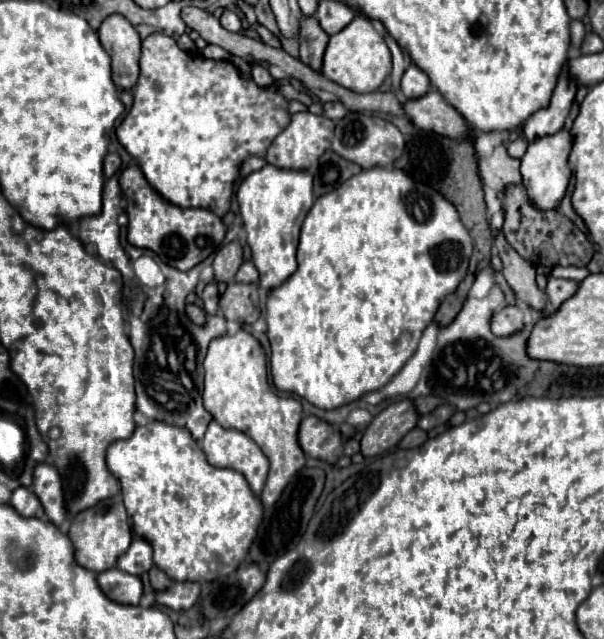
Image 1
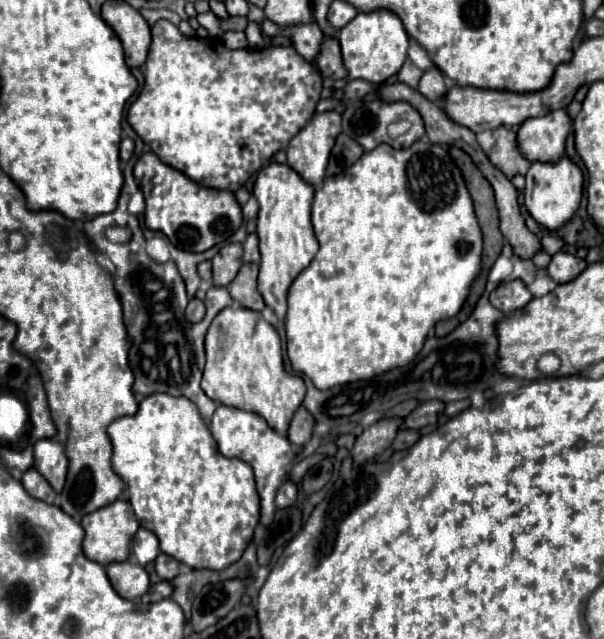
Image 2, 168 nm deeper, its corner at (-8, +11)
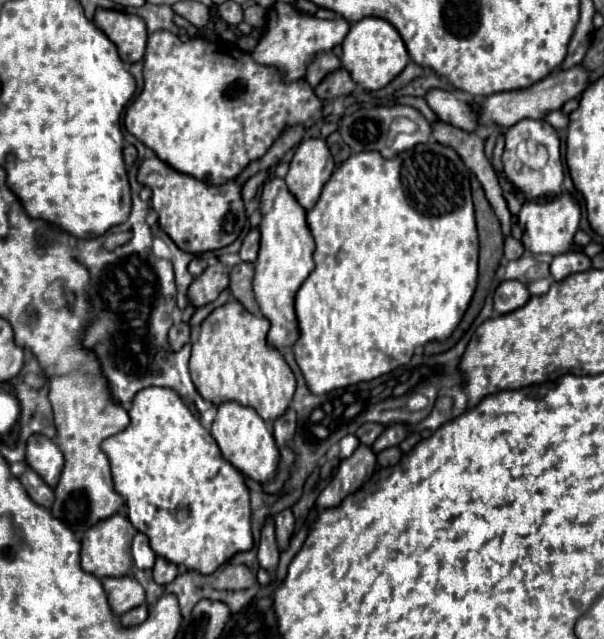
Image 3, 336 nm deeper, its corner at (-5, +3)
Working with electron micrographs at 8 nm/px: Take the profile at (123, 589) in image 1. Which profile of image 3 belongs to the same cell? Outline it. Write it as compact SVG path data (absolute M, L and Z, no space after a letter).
M121 576L121 578L103 578L101 580L111 610L121 616L127 610L139 606L145 602L145 590L133 576Z

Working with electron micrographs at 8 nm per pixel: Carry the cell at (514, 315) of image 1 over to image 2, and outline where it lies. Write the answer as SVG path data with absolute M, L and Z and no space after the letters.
M510 280L504 282L490 294L492 306L496 306L502 312L514 312L518 308L524 308L532 300L532 292L522 280Z

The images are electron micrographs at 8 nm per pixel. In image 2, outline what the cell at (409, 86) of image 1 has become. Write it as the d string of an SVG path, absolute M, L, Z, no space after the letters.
M438 68L426 70L420 84L418 84L418 92L424 94L430 102L442 102L448 92L446 82L444 82L444 74Z

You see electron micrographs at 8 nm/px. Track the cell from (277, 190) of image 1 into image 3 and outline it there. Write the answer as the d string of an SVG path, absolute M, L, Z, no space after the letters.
M271 178L261 188L261 250L259 258L255 262L255 280L253 280L253 292L255 300L261 308L261 314L271 322L269 330L269 344L281 350L281 346L293 346L293 342L299 336L297 330L297 318L293 310L293 298L303 280L311 274L315 268L313 252L315 252L315 240L311 236L309 224L305 220L307 212L297 202L297 198L287 188L285 180Z

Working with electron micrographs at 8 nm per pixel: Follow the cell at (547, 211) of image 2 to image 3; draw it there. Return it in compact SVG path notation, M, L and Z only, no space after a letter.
M563 192L557 198L551 198L549 202L525 202L521 212L519 212L519 224L523 230L523 246L525 250L529 250L531 254L563 254L569 250L573 236L579 228L579 220L581 220L581 208L577 204L577 200Z

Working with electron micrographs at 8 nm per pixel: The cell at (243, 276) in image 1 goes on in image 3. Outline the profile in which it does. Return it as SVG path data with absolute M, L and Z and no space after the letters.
M251 230L245 240L243 240L243 246L239 250L239 256L243 262L255 262L257 260L257 252L259 252L259 230Z

